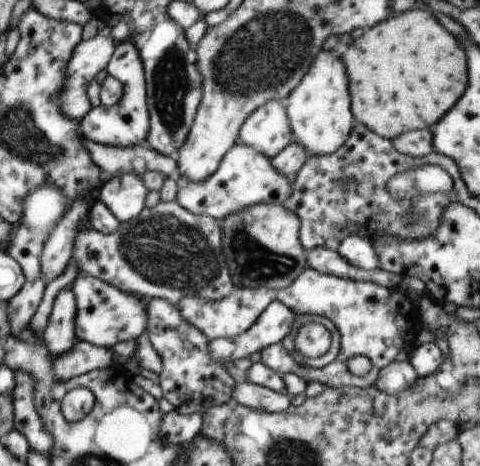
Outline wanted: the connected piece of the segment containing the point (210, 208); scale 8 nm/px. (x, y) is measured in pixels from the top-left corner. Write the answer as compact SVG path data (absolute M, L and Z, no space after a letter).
M235 143L223 161L219 163L219 169L207 177L201 183L189 183L181 177L175 177L177 181L177 203L187 209L193 215L205 215L213 217L215 221L225 221L227 215L239 213L247 207L253 205L263 205L263 203L283 203L287 197L291 197L291 179L279 175L275 167L271 165L271 159L265 155L257 153L253 147L243 147Z

